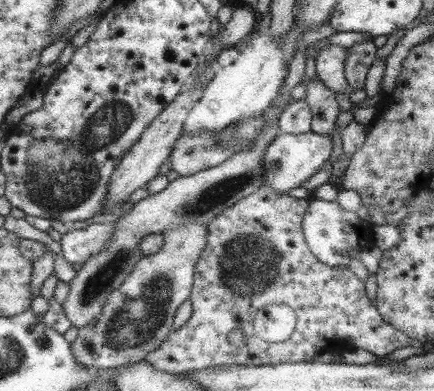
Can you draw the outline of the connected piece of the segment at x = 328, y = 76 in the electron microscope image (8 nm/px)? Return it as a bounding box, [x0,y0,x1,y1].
[315,44,347,94]

